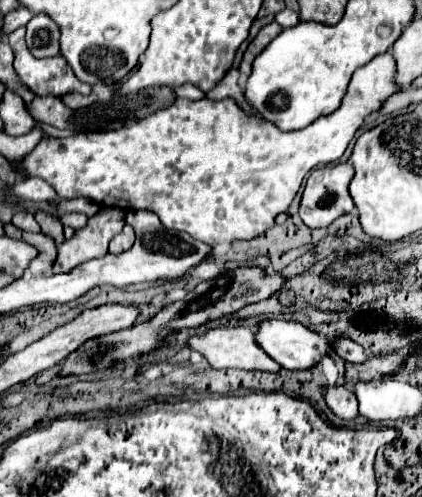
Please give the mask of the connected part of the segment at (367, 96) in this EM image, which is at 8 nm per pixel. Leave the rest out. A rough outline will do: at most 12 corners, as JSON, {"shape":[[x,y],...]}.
{"shape":[[355,71],[281,131],[177,99],[117,131],[43,137],[59,197],[145,209],[209,247],[253,239],[335,163],[395,83]]}

